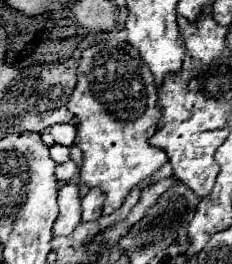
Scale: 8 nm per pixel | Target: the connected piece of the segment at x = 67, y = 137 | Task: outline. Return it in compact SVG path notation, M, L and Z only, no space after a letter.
M53 125L51 135L55 137L55 143L71 147L75 141L75 125Z

